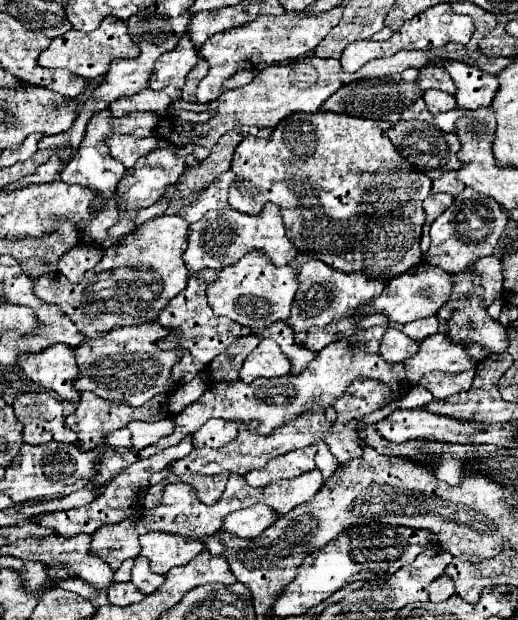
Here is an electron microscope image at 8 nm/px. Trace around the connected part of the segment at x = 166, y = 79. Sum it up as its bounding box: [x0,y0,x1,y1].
[149,35,198,90]

